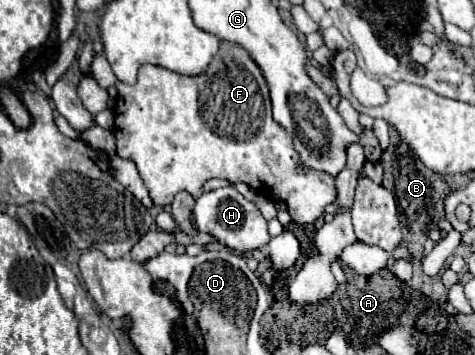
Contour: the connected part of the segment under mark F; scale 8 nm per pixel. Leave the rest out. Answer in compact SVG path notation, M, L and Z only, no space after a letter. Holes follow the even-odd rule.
M223 41L211 65L207 67L207 71L201 75L193 75L193 77L179 75L165 67L147 63L147 65L141 65L141 77L137 79L137 83L127 85L115 79L111 67L107 67L105 55L99 55L93 59L91 73L101 87L107 89L113 85L119 91L117 101L115 101L117 115L115 115L115 127L113 127L115 139L117 139L117 155L121 159L131 159L137 165L139 175L157 207L171 205L173 197L179 191L187 191L193 195L193 199L199 199L203 183L211 177L223 177L231 183L241 181L241 183L247 183L255 191L267 193L269 199L273 201L285 201L289 207L291 219L301 225L315 223L323 215L325 207L335 201L337 189L329 173L317 171L313 167L299 171L301 161L299 161L299 153L293 147L289 131L285 131L275 119L271 121L271 97L269 97L267 81L259 65L237 43ZM257 113L267 113L261 129L257 127Z

